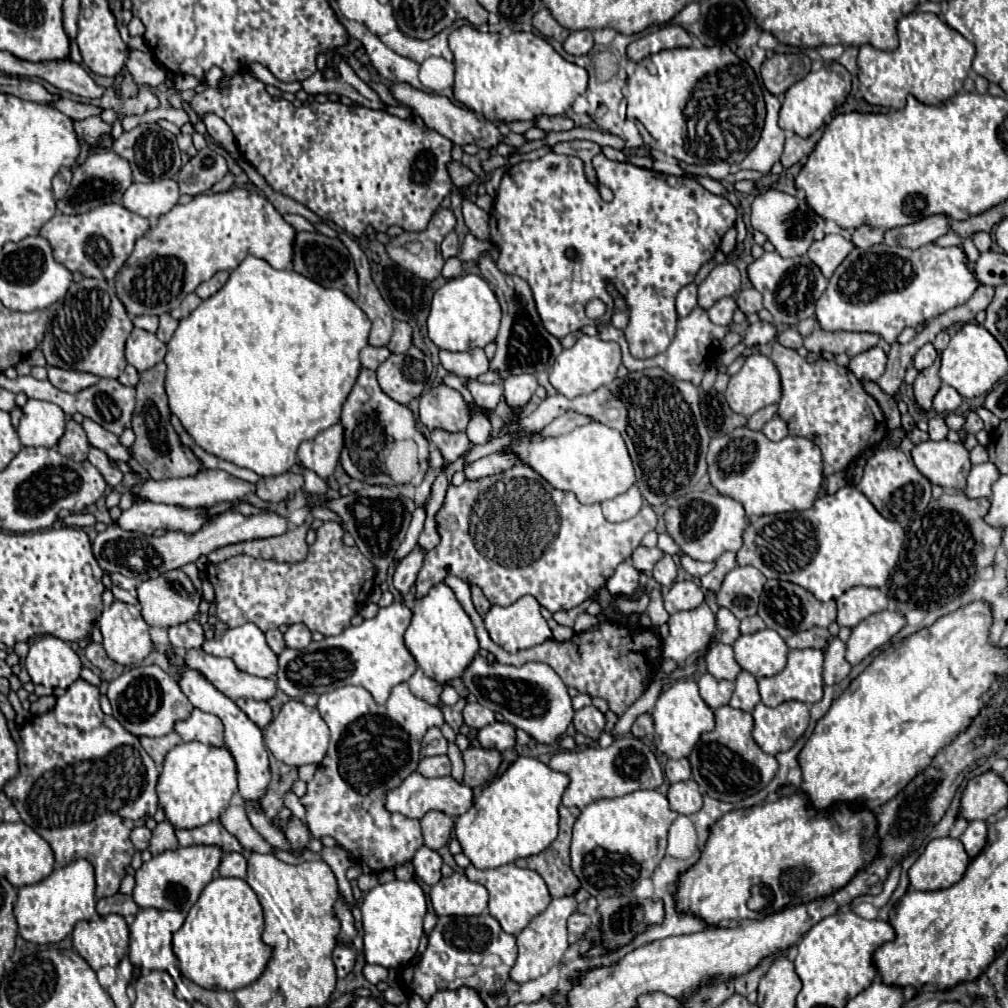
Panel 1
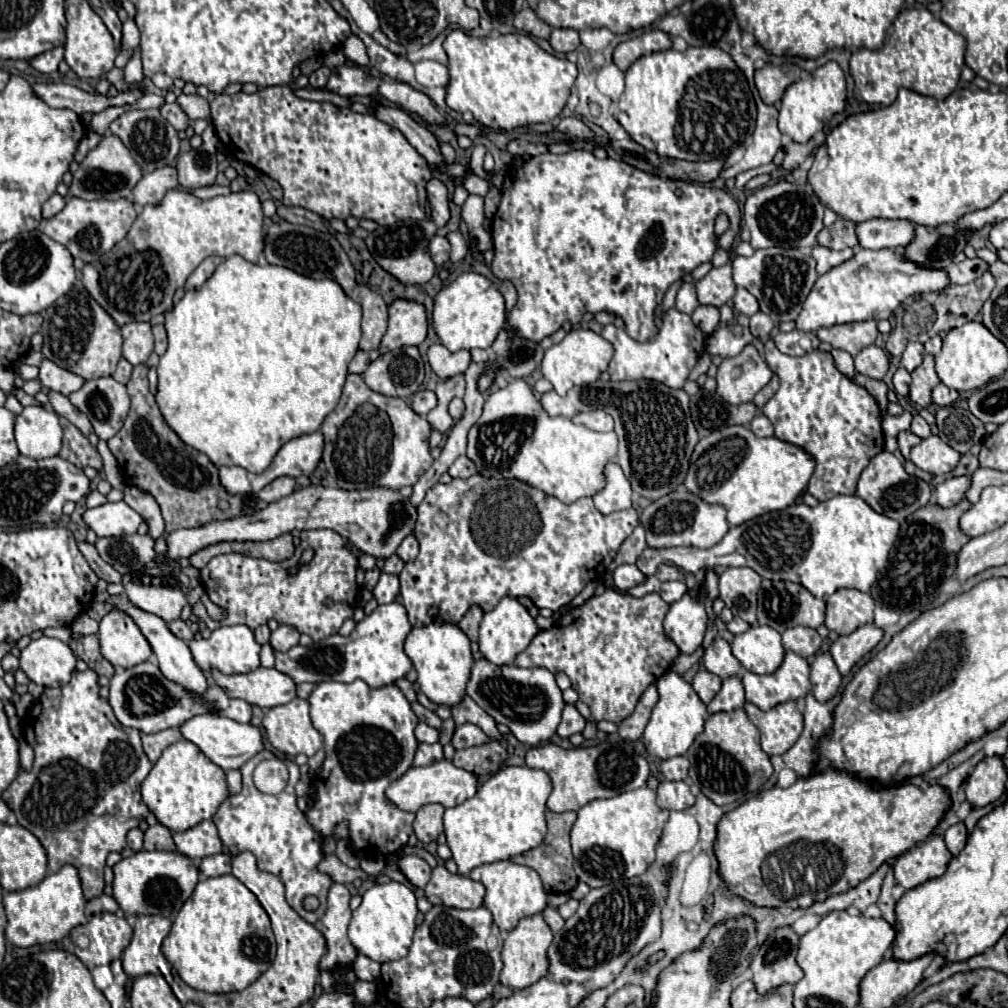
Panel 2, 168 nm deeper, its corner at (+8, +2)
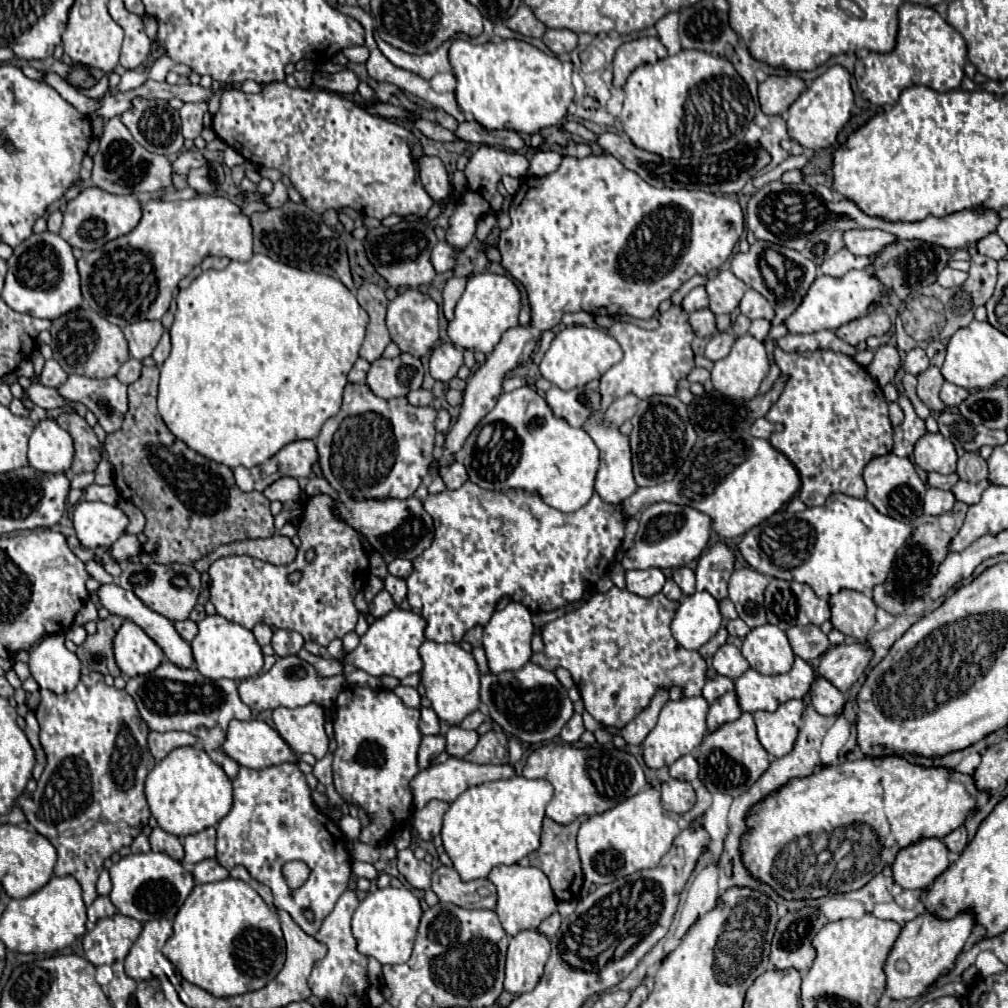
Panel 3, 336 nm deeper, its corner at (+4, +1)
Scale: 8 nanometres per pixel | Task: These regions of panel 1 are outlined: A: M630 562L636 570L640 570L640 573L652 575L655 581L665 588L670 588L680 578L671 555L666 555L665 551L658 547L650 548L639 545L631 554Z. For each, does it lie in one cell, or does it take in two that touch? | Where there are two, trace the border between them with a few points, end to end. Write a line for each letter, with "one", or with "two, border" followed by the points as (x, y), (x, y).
A: two, border (665, 555), (653, 566), (652, 574)

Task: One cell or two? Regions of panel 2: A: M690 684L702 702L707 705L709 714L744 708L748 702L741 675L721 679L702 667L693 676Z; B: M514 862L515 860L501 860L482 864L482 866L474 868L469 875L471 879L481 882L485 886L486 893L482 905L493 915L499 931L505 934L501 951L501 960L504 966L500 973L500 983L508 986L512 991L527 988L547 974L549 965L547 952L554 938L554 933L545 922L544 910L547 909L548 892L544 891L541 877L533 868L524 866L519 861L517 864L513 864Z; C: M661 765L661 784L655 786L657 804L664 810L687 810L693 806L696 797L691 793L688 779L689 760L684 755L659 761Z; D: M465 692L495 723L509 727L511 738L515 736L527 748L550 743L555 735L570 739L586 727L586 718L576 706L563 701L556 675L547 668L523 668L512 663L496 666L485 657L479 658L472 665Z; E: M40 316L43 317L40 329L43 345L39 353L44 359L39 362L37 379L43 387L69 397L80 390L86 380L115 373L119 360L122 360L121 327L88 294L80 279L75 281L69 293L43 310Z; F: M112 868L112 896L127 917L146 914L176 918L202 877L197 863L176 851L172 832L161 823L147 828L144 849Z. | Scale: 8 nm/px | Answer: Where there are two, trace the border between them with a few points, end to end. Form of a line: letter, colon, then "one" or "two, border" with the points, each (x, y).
A: two, border (722, 679), (720, 688), (708, 705)
B: two, border (543, 911), (523, 917), (505, 934)
C: two, border (661, 778), (675, 780), (688, 781)
D: two, border (566, 704), (561, 710), (561, 719), (556, 727), (556, 734)
E: two, border (44, 359), (50, 359), (85, 380)
F: two, border (143, 849), (159, 849), (175, 851)

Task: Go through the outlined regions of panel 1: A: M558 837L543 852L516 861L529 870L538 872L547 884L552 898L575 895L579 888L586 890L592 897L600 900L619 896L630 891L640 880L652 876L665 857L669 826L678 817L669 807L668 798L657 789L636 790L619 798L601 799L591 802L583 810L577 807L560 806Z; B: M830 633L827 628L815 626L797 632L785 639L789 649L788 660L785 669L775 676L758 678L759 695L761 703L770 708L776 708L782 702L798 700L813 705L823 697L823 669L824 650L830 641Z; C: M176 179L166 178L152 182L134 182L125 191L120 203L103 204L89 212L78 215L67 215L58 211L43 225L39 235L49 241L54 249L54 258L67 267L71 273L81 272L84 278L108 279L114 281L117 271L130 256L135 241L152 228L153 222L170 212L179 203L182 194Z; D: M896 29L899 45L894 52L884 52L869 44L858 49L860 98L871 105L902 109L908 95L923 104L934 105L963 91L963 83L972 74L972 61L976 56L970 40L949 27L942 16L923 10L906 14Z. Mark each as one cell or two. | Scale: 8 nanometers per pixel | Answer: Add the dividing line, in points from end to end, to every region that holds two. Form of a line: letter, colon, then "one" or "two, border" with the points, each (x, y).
A: two, border (580, 811), (571, 828), (571, 841), (569, 845), (570, 866), (580, 887)
B: two, border (790, 649), (815, 648), (823, 651)
C: two, border (121, 201), (127, 209), (147, 217), (152, 222)
D: one

